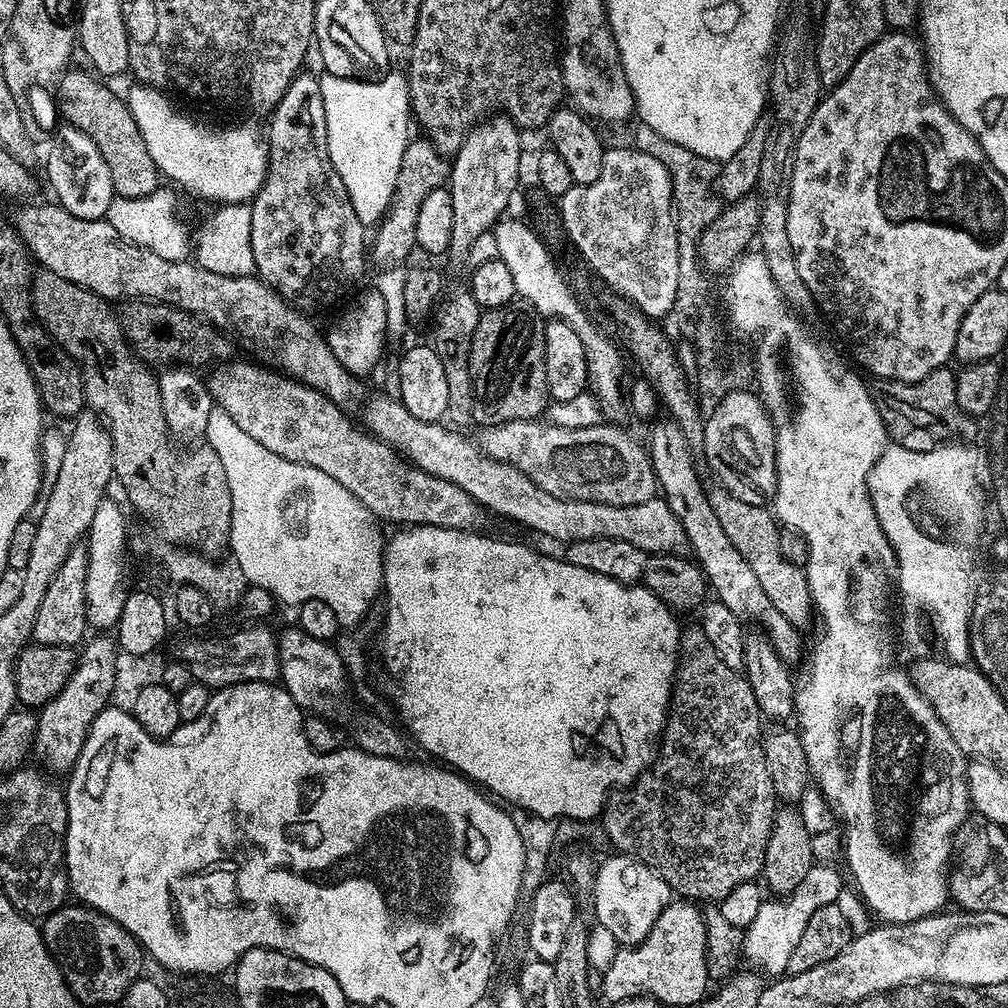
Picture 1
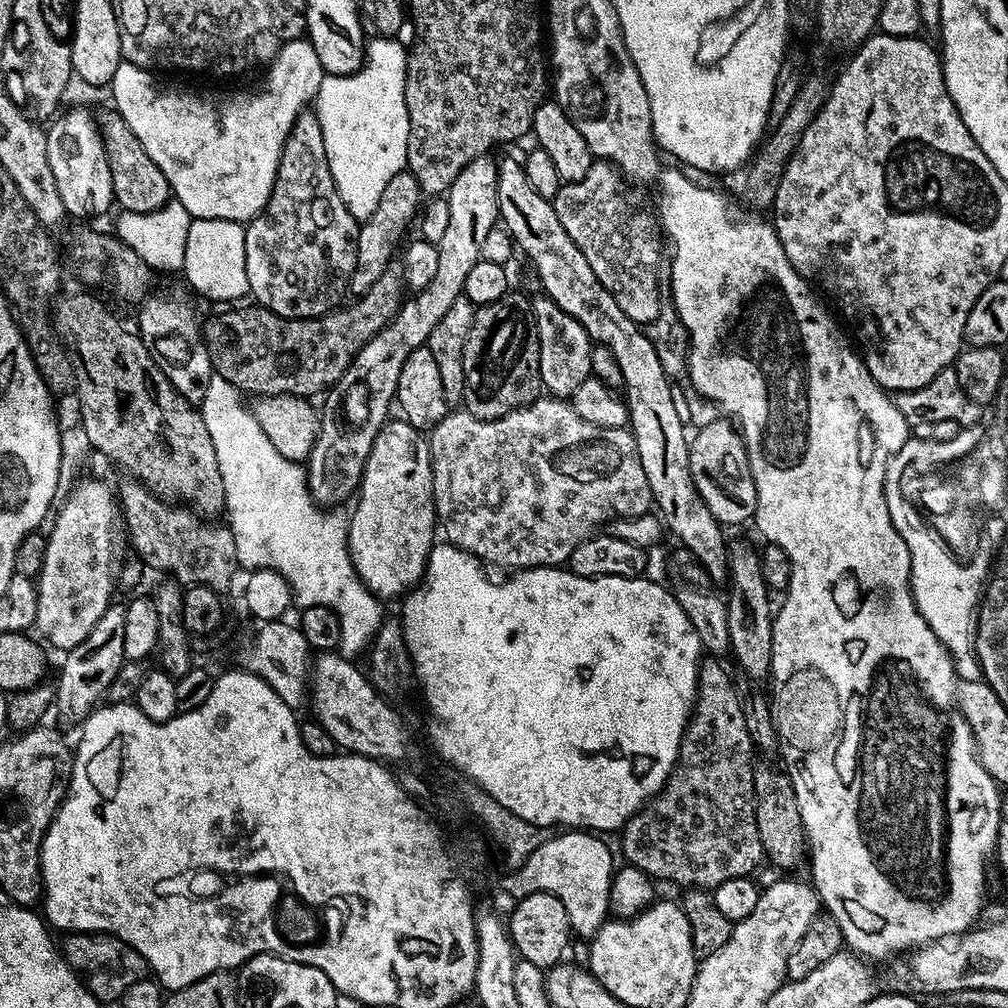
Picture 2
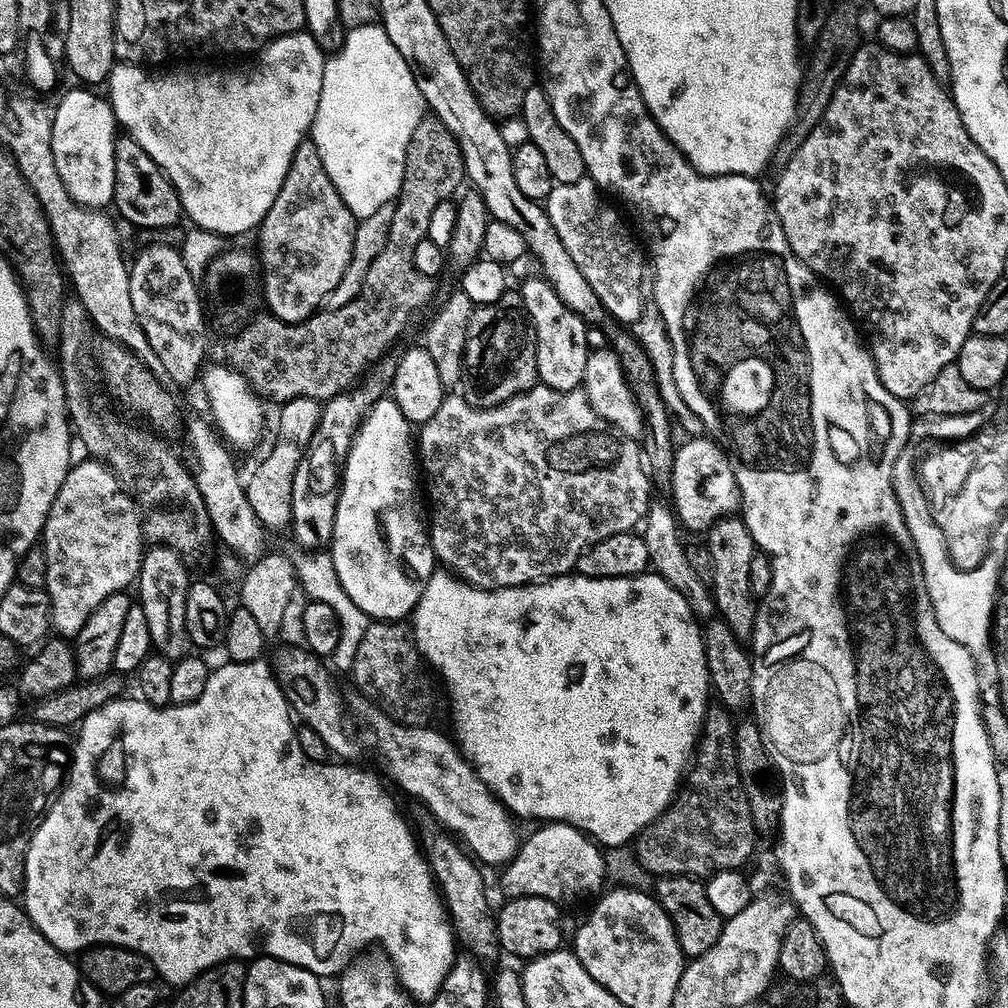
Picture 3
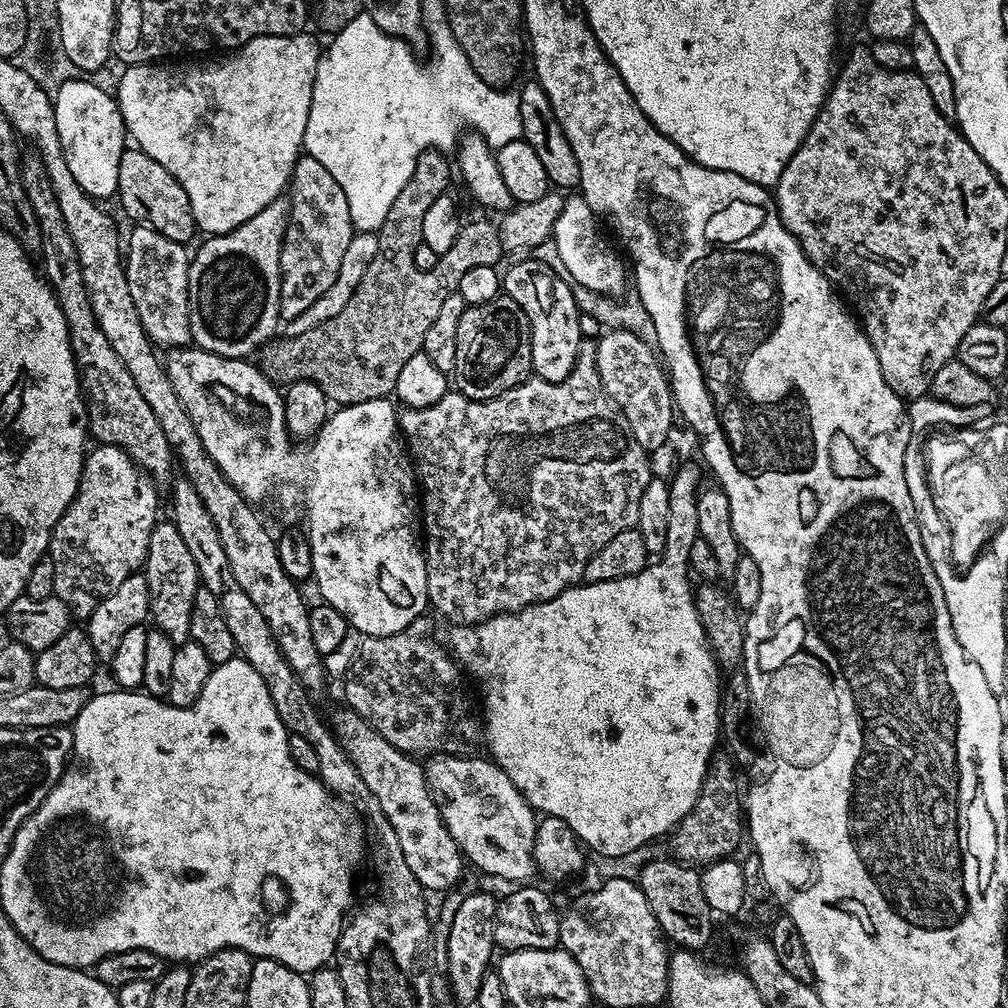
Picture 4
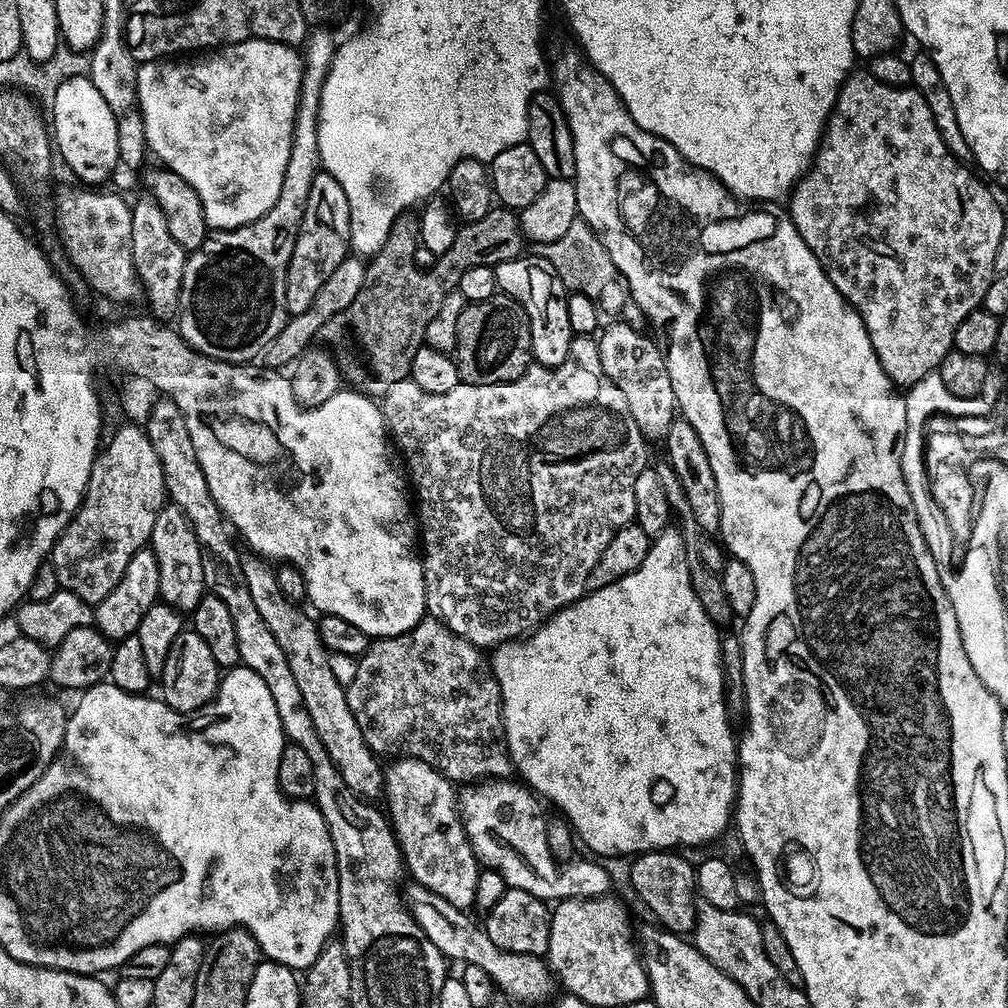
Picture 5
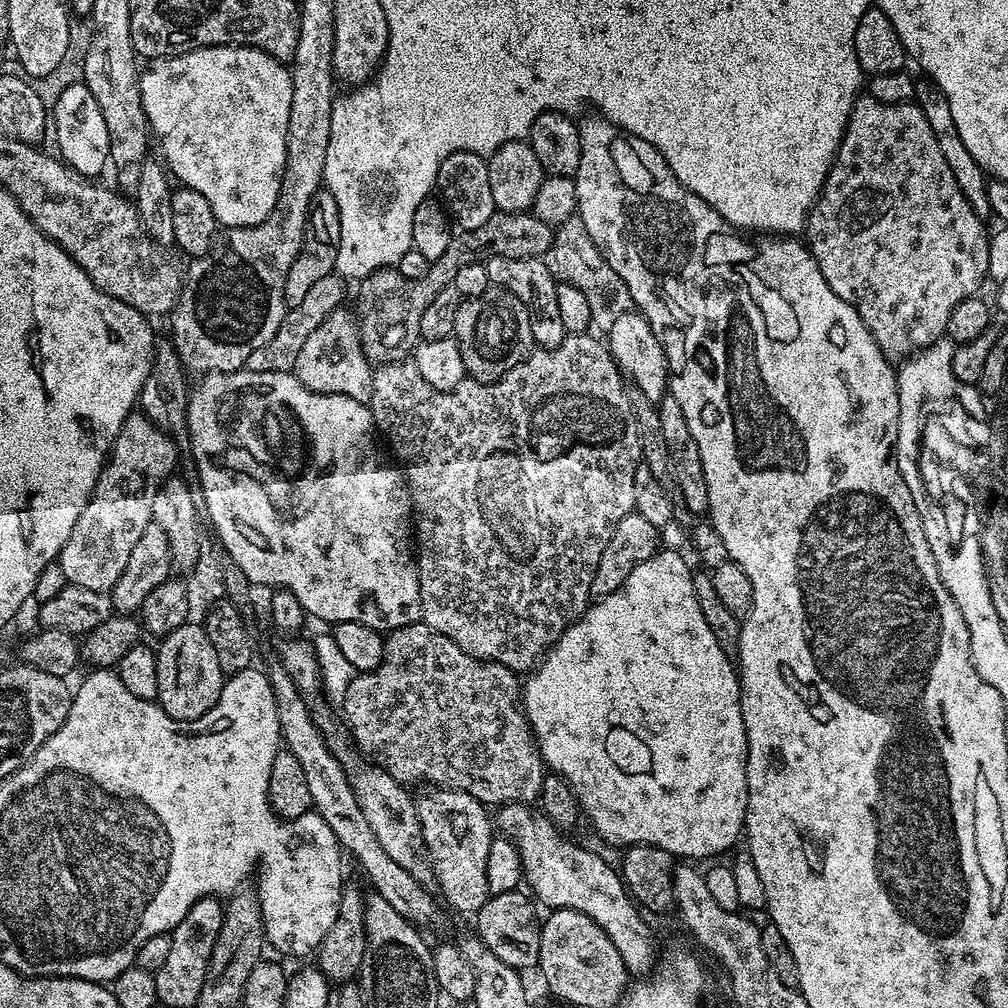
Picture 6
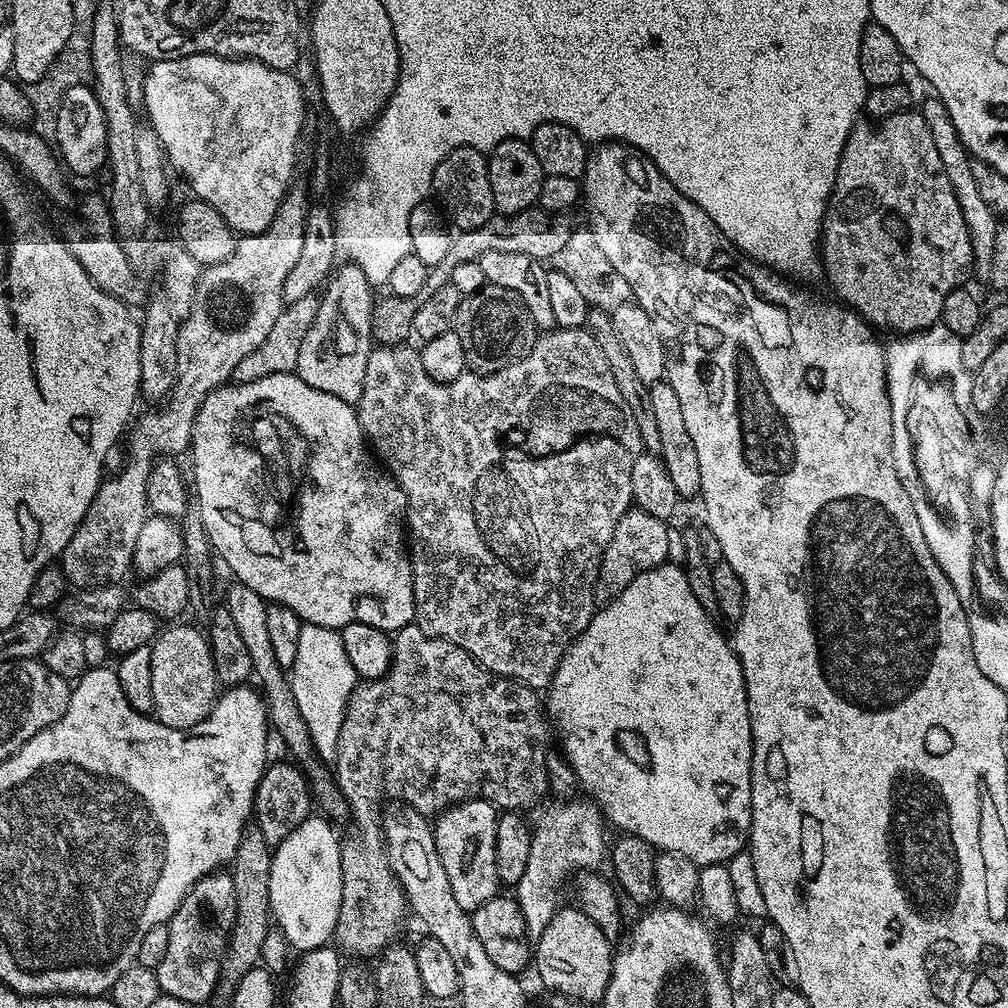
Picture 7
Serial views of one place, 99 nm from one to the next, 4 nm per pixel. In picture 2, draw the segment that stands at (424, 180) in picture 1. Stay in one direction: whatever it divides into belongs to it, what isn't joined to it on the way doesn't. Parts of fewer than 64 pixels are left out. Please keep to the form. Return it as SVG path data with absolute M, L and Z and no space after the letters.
M405 170L390 178L386 190L382 190L382 198L378 198L378 206L374 206L374 214L370 214L370 218L360 224L360 233L356 239L356 265L352 281L348 283L348 292L353 297L362 296L366 290L370 290L370 286L374 286L378 278L382 278L382 270L393 263L395 256L392 255L395 254L396 247L398 252L402 241L409 235L408 223L417 219L421 204L422 193L411 172Z

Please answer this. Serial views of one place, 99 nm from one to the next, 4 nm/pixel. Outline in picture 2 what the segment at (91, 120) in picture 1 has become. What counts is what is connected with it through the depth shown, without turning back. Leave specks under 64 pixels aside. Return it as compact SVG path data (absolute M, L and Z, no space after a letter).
M109 110L109 112L99 113L98 127L100 137L106 150L106 158L110 166L110 178L112 179L112 198L123 211L138 211L146 214L156 211L167 203L170 199L170 189L168 179L158 170L154 158L142 150L142 142L134 138L134 130L126 126L119 112Z

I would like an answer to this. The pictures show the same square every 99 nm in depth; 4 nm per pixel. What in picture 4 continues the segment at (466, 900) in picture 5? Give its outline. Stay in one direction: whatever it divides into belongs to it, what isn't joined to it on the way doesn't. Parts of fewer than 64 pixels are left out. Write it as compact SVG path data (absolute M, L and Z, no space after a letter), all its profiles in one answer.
M341 708L341 712L334 713L330 719L330 727L336 741L347 754L348 761L354 770L358 770L358 778L366 782L370 794L378 798L382 814L386 814L390 826L394 826L394 834L398 834L398 846L402 846L402 858L406 858L406 866L414 870L414 878L418 878L421 888L429 893L444 892L454 887L466 869L466 861L454 838L450 838L450 830L446 830L438 806L428 792L424 764L414 761L417 759L409 753L390 746L382 734L375 732L351 708Z

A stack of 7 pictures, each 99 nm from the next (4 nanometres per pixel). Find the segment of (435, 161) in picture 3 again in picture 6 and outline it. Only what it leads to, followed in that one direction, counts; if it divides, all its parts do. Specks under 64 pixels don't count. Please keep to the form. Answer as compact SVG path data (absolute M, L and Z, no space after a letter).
M531 211L497 212L487 219L478 229L457 231L446 254L432 261L430 270L422 280L408 280L395 267L379 268L359 281L354 311L360 325L360 341L364 347L364 356L369 364L399 364L411 357L420 343L420 323L426 306L434 302L434 294L446 290L446 286L456 283L458 270L462 266L483 264L490 258L543 258L550 250L553 225L542 222Z

